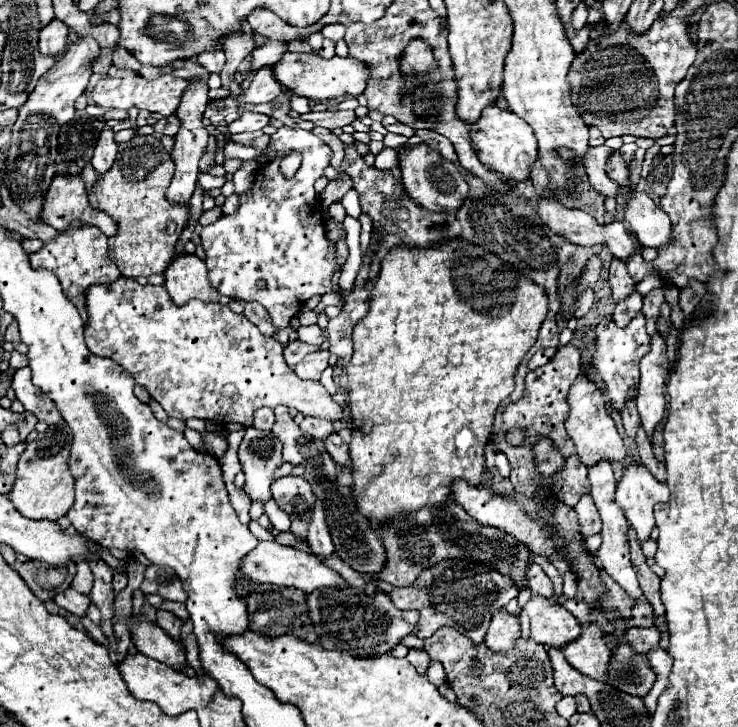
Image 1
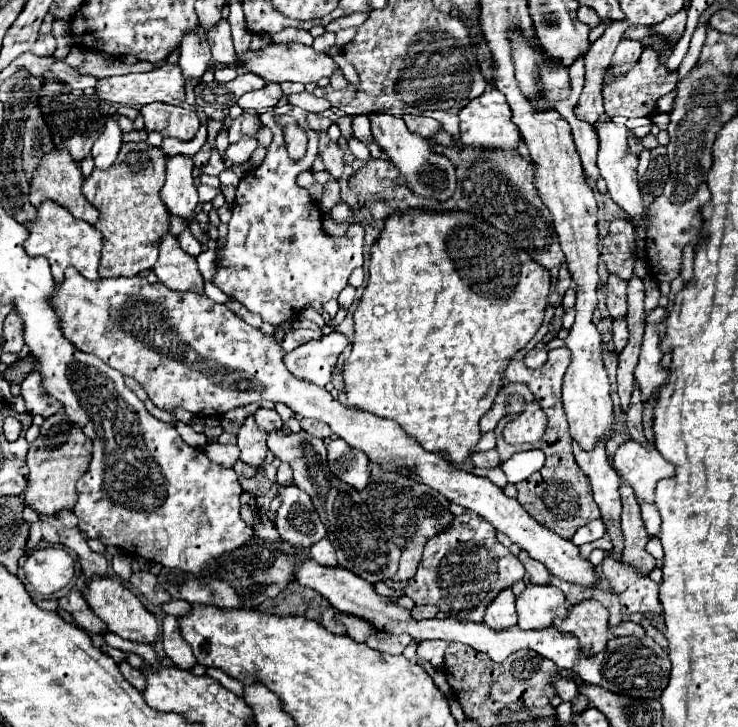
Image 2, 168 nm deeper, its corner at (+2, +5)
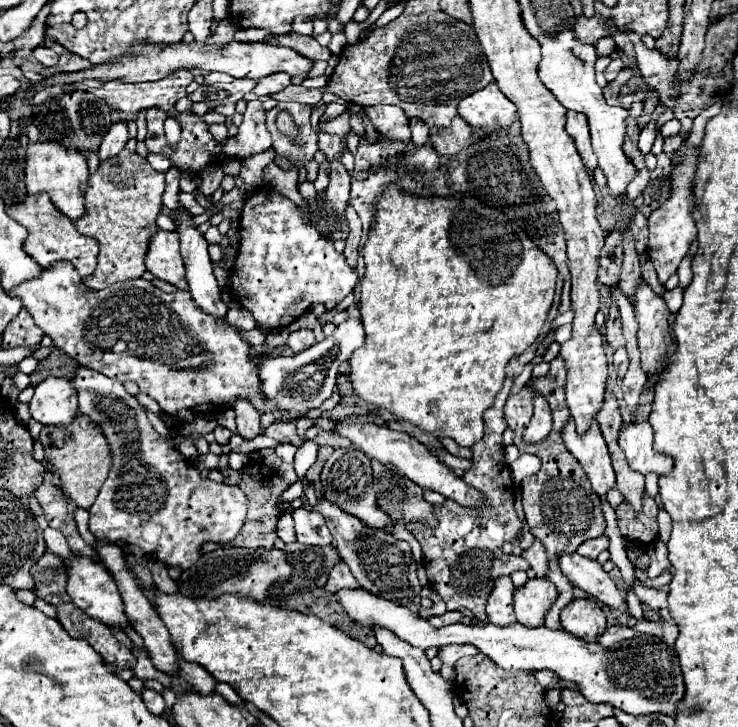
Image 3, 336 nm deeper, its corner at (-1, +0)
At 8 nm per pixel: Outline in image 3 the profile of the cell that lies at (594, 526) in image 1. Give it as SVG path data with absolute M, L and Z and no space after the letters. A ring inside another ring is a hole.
M598 536L598 538L586 540L584 544L580 544L580 548L578 548L576 552L578 552L580 556L586 556L586 558L596 560L602 550L608 550L608 536Z

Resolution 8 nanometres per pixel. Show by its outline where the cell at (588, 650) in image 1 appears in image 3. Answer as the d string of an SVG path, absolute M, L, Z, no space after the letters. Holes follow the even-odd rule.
M578 598L562 610L560 622L572 636L578 636L586 642L596 642L600 632L606 628L606 614L594 600Z

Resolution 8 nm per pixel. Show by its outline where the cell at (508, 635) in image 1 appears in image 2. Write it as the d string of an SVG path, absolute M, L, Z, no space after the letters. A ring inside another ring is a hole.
M511 589L501 591L501 595L497 595L497 599L493 599L493 603L487 607L485 625L493 631L505 631L517 625L515 595Z

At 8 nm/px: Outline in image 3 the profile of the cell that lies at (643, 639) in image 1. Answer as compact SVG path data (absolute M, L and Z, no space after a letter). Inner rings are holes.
M608 626L602 634L600 634L600 638L596 640L600 646L604 646L604 648L612 648L616 642L622 642L622 640L628 640L628 638L632 638L636 634L636 630L634 628L628 628L628 626Z

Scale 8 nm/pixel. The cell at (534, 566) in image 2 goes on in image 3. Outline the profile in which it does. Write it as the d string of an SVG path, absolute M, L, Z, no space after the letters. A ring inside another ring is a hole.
M534 540L532 546L522 552L522 558L528 560L530 568L534 568L534 572L536 572L538 578L544 578L546 576L548 560L546 560L546 552L544 552L544 546L540 544L540 540Z

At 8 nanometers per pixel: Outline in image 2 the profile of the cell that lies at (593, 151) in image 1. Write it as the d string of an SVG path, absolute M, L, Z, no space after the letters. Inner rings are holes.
M565 113L565 119L571 125L573 139L575 139L575 145L577 145L577 151L579 151L585 175L589 179L597 181L599 179L599 169L597 169L595 159L597 159L597 151L599 151L599 139L597 139L595 127L589 125L589 123L585 123L585 121L575 119L573 113Z

